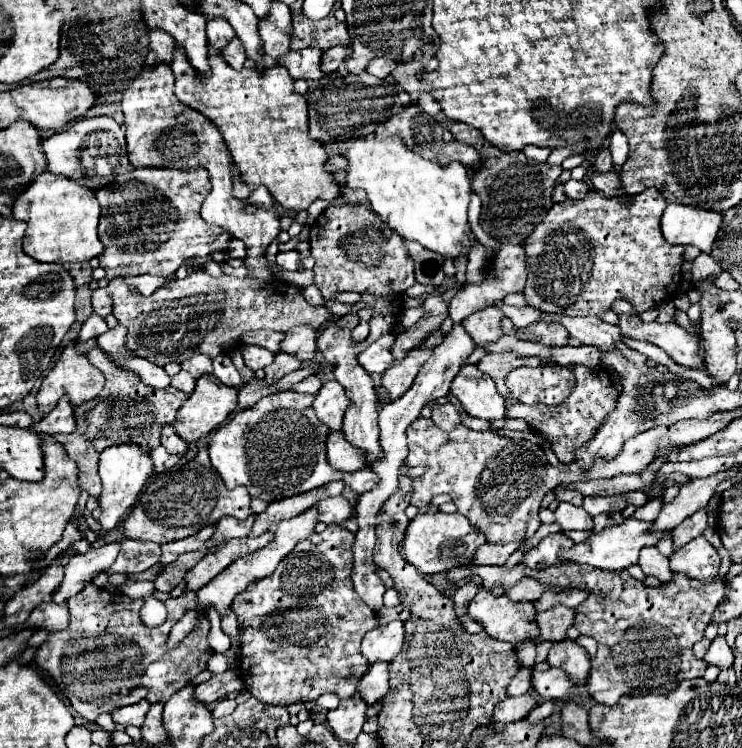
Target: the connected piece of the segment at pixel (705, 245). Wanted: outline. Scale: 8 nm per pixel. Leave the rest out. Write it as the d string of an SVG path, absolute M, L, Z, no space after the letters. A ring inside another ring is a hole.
M668 204L660 226L670 244L692 244L702 252L710 252L722 224L722 214L686 204Z

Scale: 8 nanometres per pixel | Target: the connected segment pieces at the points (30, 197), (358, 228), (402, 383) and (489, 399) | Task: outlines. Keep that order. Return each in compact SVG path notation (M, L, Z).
M44 172L40 174L22 194L22 198L18 198L18 202L14 202L14 210L12 216L16 220L24 220L28 224L26 236L24 236L24 252L28 256L32 256L38 262L84 262L90 260L94 256L100 256L104 246L98 238L98 220L100 220L100 206L98 200L94 196L94 190L80 186L78 182L70 180L70 178L62 178L60 174L52 174L52 172Z
M342 204L326 208L312 226L310 254L316 260L314 284L324 298L334 298L336 292L352 290L360 294L406 292L415 280L414 261L405 242L386 222L360 204Z
M416 346L412 348L404 360L400 364L394 364L390 366L384 376L382 376L382 386L390 392L392 400L400 398L408 388L410 388L410 382L414 382L414 376L418 374L418 370L422 368L422 364L430 358L432 354L432 348L422 348L422 346Z
M466 364L456 374L450 386L464 410L474 418L484 418L488 422L506 418L504 416L504 398L498 394L494 382L478 370L476 364Z

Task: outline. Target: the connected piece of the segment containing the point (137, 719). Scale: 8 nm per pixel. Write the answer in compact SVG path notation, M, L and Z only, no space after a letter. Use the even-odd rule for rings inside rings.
M140 700L138 704L132 704L132 706L122 706L114 712L110 712L110 716L114 718L114 722L122 724L122 726L142 726L146 714L148 714L148 708L150 704L146 700Z

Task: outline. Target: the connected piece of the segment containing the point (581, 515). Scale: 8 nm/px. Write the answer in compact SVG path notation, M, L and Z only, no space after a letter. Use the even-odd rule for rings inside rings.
M560 502L558 508L554 510L554 516L556 516L556 524L564 532L568 532L568 530L592 530L592 526L594 526L592 518L582 508L578 508L570 502Z

